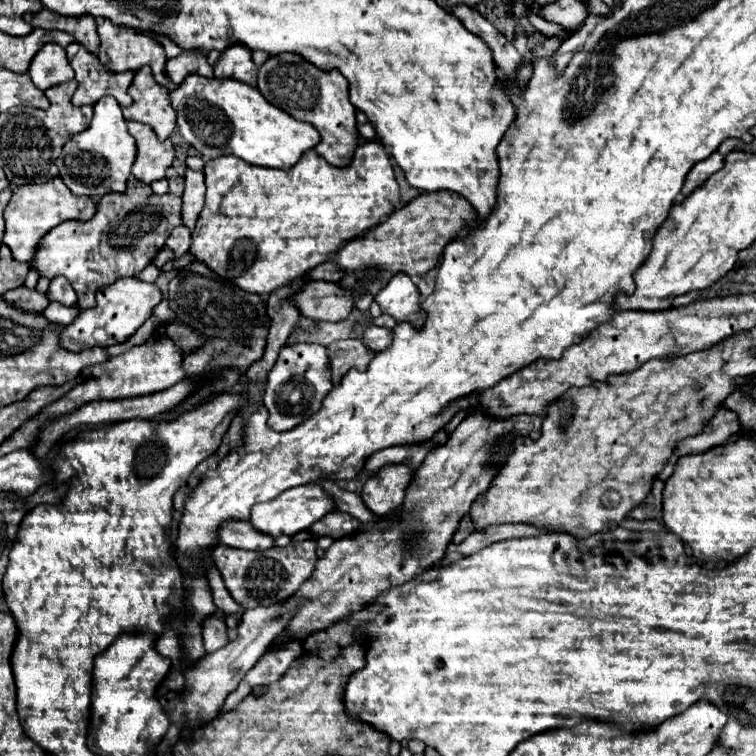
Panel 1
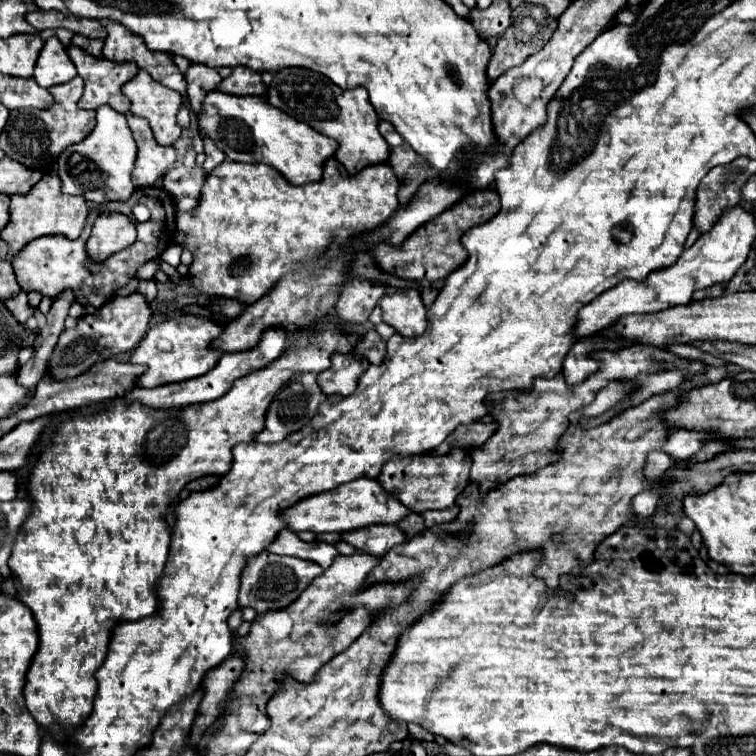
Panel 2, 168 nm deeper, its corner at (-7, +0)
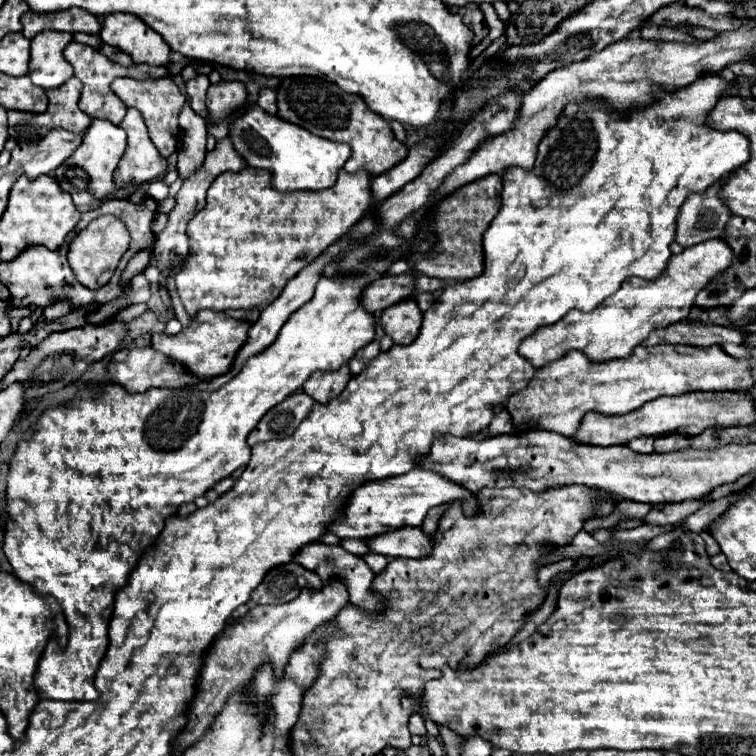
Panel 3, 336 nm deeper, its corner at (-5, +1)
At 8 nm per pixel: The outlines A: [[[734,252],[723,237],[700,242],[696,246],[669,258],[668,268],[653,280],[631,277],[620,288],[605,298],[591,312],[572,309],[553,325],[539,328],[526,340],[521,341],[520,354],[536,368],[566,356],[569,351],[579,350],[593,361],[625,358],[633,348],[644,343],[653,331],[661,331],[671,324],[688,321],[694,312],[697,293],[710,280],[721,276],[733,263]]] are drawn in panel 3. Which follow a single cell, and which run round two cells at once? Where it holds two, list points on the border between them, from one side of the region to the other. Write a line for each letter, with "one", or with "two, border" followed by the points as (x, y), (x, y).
A: one

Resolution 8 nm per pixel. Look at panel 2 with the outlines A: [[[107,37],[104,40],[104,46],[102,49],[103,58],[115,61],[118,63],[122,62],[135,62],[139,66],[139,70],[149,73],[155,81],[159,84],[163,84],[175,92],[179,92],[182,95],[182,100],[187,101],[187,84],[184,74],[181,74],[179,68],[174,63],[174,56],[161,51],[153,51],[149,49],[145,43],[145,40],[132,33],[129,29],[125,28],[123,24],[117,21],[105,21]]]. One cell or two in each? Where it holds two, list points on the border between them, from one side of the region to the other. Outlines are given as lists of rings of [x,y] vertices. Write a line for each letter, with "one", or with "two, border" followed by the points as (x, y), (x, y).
A: one

